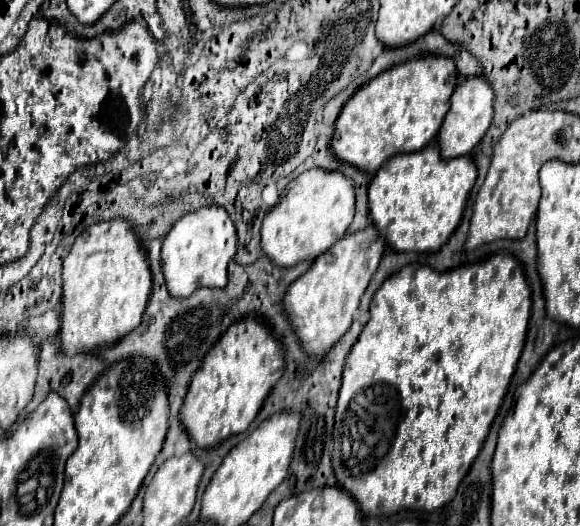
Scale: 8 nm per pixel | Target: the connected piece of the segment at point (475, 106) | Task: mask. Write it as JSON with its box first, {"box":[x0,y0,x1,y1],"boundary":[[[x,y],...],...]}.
{"box":[439,77,493,159],"boundary":[[[467,77],[461,79],[451,95],[451,107],[439,131],[439,149],[443,159],[455,159],[469,155],[473,147],[483,139],[485,131],[493,119],[493,89],[485,77]]]}

